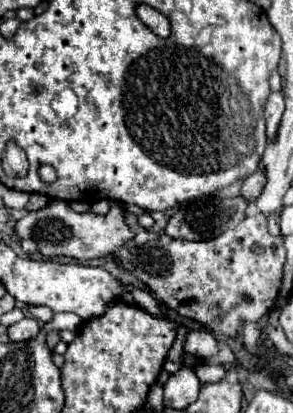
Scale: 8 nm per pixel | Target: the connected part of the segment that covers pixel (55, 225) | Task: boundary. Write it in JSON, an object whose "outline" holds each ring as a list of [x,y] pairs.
{"outline":[[[54,200],[46,208],[28,212],[22,220],[16,222],[16,236],[18,238],[32,238],[38,244],[38,250],[52,258],[52,256],[68,256],[76,260],[94,260],[94,258],[104,258],[118,250],[120,246],[126,246],[132,238],[134,232],[124,220],[124,206],[116,200],[110,200],[110,212],[106,216],[98,216],[94,212],[78,214],[68,208],[66,202]]]}

